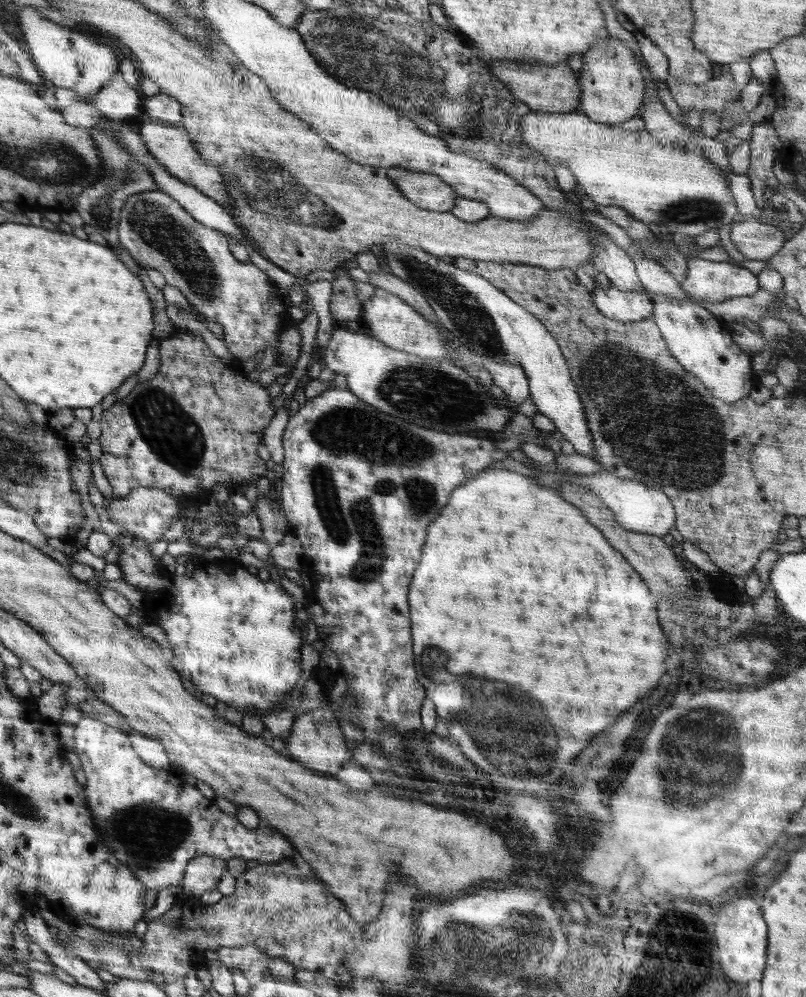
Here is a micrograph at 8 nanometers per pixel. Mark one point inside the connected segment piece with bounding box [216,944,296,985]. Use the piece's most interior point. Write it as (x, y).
(253, 961)

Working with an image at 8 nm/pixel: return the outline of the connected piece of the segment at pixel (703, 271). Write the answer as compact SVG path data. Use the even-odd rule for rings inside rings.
M696 257L690 260L687 277L679 285L692 299L706 303L752 296L760 290L756 274L737 263L710 262Z

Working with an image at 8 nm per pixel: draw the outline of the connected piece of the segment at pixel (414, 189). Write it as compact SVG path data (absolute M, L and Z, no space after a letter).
M393 166L386 169L386 174L399 191L418 208L446 212L460 197L450 184L430 172L414 172Z

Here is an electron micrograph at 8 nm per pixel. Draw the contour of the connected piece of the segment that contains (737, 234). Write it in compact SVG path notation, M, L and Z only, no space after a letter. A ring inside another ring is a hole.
M746 218L731 226L730 240L736 250L750 261L772 259L785 244L784 230L773 224Z

